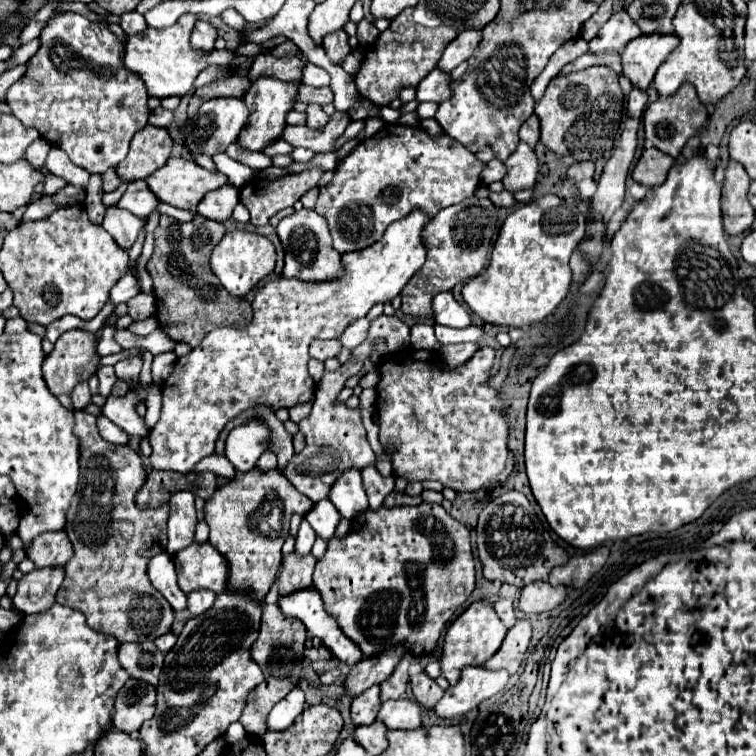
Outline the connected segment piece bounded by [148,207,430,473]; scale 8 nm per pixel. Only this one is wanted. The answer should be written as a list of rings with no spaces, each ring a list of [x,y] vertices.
[[[416,207],[416,209],[412,209],[404,219],[390,223],[390,227],[386,229],[386,233],[382,235],[382,239],[380,239],[378,243],[374,243],[374,245],[370,245],[370,247],[366,247],[366,249],[360,249],[360,251],[344,253],[344,255],[342,255],[342,261],[344,261],[346,273],[344,273],[342,279],[338,279],[336,283],[302,283],[302,281],[298,281],[298,279],[284,279],[284,277],[278,277],[278,279],[274,279],[274,281],[268,281],[268,283],[256,293],[256,297],[254,297],[254,301],[252,301],[254,317],[252,317],[252,321],[250,321],[246,327],[242,327],[242,329],[236,329],[236,327],[220,327],[220,329],[214,329],[214,331],[210,331],[210,333],[202,339],[202,343],[200,343],[198,347],[194,347],[186,357],[180,357],[180,359],[176,361],[176,367],[174,367],[172,375],[166,379],[166,383],[164,383],[164,387],[162,387],[162,413],[160,413],[160,421],[150,429],[150,435],[148,435],[148,441],[150,441],[150,445],[152,445],[150,465],[152,465],[154,469],[168,469],[168,471],[188,473],[188,471],[194,469],[194,465],[196,465],[202,457],[206,457],[206,455],[210,455],[210,453],[214,451],[214,443],[216,443],[220,431],[222,431],[224,425],[226,425],[230,419],[234,419],[240,411],[244,411],[244,409],[248,409],[248,407],[252,407],[252,405],[256,405],[256,403],[272,405],[272,409],[278,409],[278,407],[286,407],[286,409],[288,409],[288,407],[292,407],[292,405],[296,405],[296,403],[310,401],[310,397],[312,397],[312,393],[314,393],[314,385],[316,385],[314,379],[308,375],[308,369],[306,369],[306,363],[308,363],[308,359],[310,359],[310,355],[308,355],[310,343],[312,343],[314,339],[336,339],[336,337],[340,337],[340,333],[342,333],[352,321],[356,321],[356,319],[360,319],[360,317],[366,317],[366,313],[370,311],[370,307],[372,307],[374,303],[392,301],[392,299],[402,291],[402,287],[410,281],[410,277],[412,277],[418,269],[422,269],[422,265],[424,265],[426,247],[422,245],[420,233],[422,233],[422,229],[424,229],[424,225],[426,225],[428,221],[430,221],[428,215],[426,215],[422,209]]]

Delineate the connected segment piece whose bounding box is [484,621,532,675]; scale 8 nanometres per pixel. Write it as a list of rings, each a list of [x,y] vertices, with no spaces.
[[[518,621],[506,635],[502,647],[484,663],[486,669],[504,669],[510,675],[518,671],[524,661],[524,653],[528,649],[532,637],[532,627],[528,621]]]

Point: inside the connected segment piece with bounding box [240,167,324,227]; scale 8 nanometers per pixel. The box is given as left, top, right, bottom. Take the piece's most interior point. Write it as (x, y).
(263, 198)

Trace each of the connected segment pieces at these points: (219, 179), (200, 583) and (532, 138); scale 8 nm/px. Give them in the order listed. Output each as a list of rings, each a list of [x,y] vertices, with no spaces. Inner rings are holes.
[[[170,157],[168,163],[164,167],[160,167],[158,171],[154,171],[146,183],[150,185],[150,189],[154,191],[154,195],[162,201],[162,203],[168,203],[168,205],[174,205],[178,209],[190,209],[194,211],[196,205],[200,203],[200,199],[208,193],[208,191],[214,191],[222,185],[228,185],[228,177],[216,169],[208,171],[200,165],[196,165],[192,159],[182,159],[182,157]]]
[[[208,541],[192,543],[190,547],[178,551],[178,555],[174,555],[174,565],[178,573],[178,585],[186,593],[196,589],[222,593],[228,587],[230,567],[224,555],[220,555],[220,551]]]
[[[530,115],[522,127],[520,127],[520,141],[522,143],[528,143],[532,149],[536,147],[538,143],[538,137],[540,137],[540,125],[538,125],[538,117],[536,115]]]

